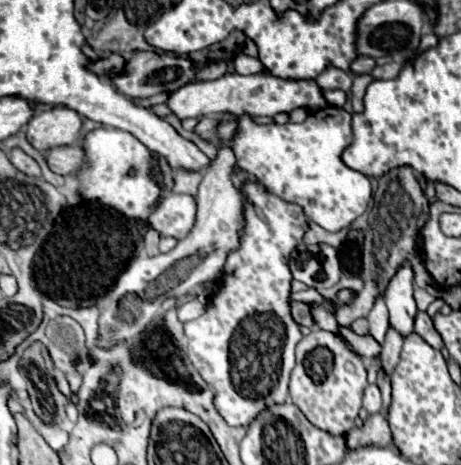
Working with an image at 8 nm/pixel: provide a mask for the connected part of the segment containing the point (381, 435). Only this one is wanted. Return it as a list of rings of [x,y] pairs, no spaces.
[[[370,414],[356,436],[346,436],[348,446],[350,448],[358,448],[358,446],[364,446],[364,444],[390,446],[392,444],[392,436],[390,436],[388,422],[386,420],[378,420],[378,418],[382,418],[382,416],[380,414]]]

